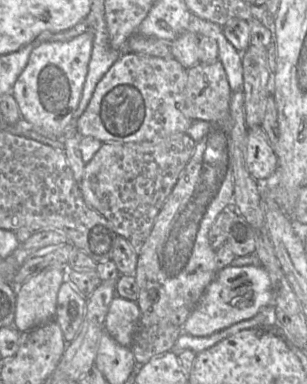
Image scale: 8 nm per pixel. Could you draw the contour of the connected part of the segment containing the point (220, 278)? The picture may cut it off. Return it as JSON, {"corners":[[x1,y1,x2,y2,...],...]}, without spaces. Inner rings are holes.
{"corners":[[229,265,216,273,183,324,183,332,195,337,208,336,254,317,263,307,270,304,273,304,272,285,269,274,263,266]]}

